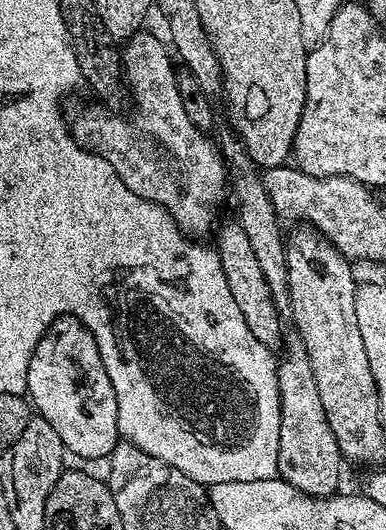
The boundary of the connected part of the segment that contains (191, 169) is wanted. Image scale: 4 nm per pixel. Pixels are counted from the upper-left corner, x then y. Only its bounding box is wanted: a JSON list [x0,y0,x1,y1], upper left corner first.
[71,30,227,238]

